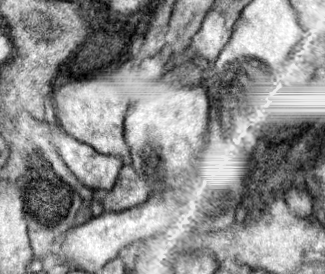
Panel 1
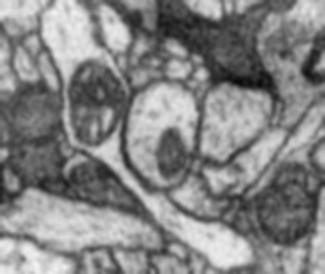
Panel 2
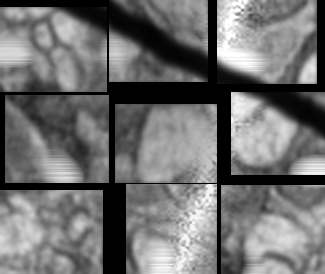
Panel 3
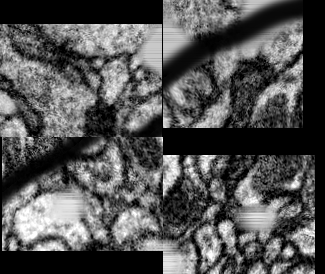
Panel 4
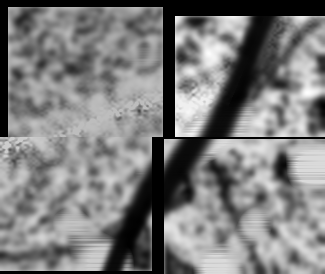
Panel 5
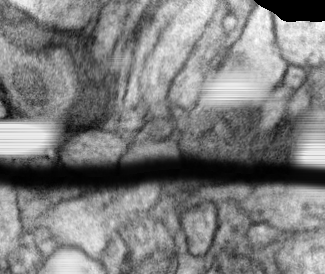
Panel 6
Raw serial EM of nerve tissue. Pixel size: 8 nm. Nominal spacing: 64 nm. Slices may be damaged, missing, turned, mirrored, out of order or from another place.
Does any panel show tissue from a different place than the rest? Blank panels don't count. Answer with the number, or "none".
5

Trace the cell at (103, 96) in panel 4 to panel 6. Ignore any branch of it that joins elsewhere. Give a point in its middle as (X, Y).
(110, 24)

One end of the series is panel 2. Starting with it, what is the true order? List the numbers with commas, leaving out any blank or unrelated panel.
2, 1, 6, 3, 4

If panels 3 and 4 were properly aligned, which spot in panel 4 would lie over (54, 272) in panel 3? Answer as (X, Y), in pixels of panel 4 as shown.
(248, 270)

